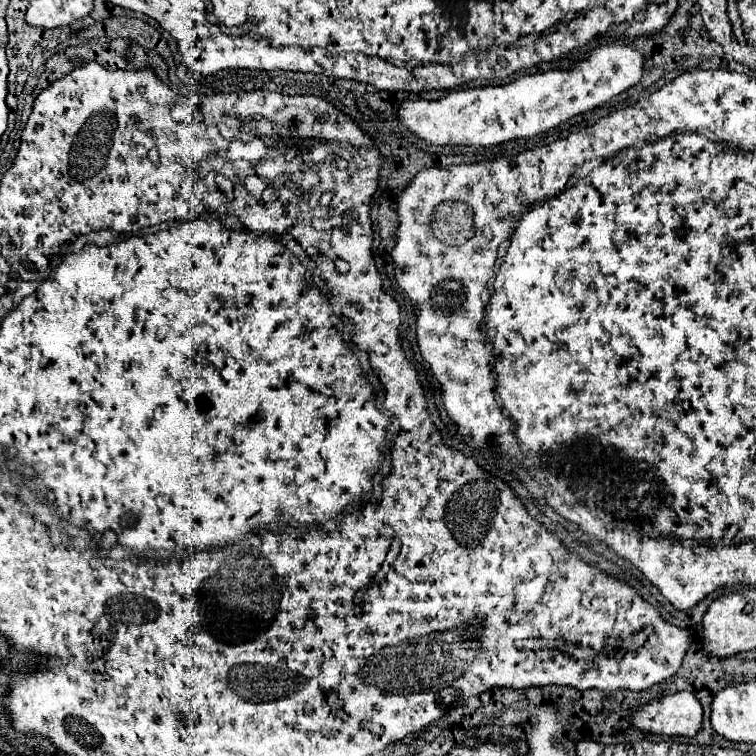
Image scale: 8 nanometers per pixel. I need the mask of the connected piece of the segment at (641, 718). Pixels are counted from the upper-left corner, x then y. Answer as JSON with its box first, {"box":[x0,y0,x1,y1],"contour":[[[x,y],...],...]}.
{"box":[631,691,703,737],"contour":[[[681,691],[675,695],[667,695],[659,701],[651,701],[639,709],[635,709],[631,723],[647,733],[669,735],[669,737],[693,737],[699,733],[703,721],[703,707],[699,699]]]}

